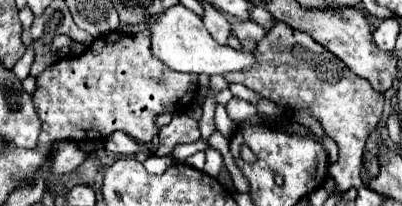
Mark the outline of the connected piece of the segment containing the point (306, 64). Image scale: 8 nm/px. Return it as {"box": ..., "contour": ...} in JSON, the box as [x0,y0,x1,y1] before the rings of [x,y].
{"box":[224,21,384,189],"contour":[[[280,21],[272,27],[272,33],[268,33],[268,37],[258,43],[254,53],[260,59],[256,67],[240,73],[228,73],[224,79],[228,83],[242,83],[262,97],[280,103],[284,109],[310,109],[326,133],[340,147],[340,157],[336,165],[330,167],[330,175],[338,183],[338,189],[360,189],[364,145],[380,121],[384,95],[374,91],[366,79],[352,73],[346,63],[336,59],[336,55],[332,55],[328,49],[320,47],[310,35],[292,31],[286,23]]]}

